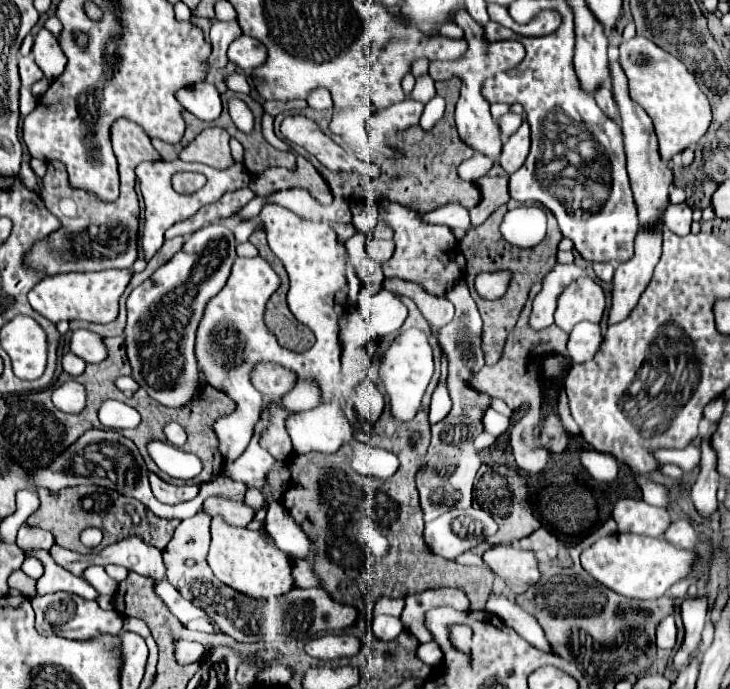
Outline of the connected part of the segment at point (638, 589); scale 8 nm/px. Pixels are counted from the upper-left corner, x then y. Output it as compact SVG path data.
M633 533L605 535L581 553L581 565L593 579L597 579L599 583L603 583L605 587L613 589L623 597L633 597L633 599L663 597L673 583L689 575L691 565L697 559L699 559L697 553L675 547L665 539L649 539Z

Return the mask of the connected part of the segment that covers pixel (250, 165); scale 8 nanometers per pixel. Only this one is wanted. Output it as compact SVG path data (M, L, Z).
M243 97L247 101L247 105L251 107L251 111L255 113L255 129L251 135L243 135L231 121L231 117L227 115L227 111L221 113L221 117L215 121L215 125L223 127L229 135L237 137L239 143L245 149L243 155L243 165L251 175L261 175L263 171L267 171L269 167L287 167L287 169L295 169L295 153L281 153L275 147L271 147L263 133L261 133L261 105L255 103L251 97Z

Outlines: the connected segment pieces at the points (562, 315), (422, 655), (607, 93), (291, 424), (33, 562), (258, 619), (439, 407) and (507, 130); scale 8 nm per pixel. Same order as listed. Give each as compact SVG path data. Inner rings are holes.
M583 275L559 295L555 309L555 325L569 333L581 321L599 323L603 317L603 309L605 309L603 289L593 279Z
M423 643L417 647L417 657L427 663L429 667L435 667L437 663L441 663L441 649L437 649L437 643Z
M607 87L597 89L597 91L595 91L595 101L597 101L597 105L605 111L605 115L607 115L609 119L619 121L619 109L617 109L617 105L615 105L615 99L613 99L611 89L607 89Z
M337 399L329 405L293 413L285 423L295 453L337 451L353 435L351 421L341 411Z
M27 557L27 559L23 561L21 569L23 569L29 577L33 577L33 579L39 579L39 577L43 575L43 565L41 565L37 559L33 559L33 557Z
M197 513L195 517L183 519L177 525L171 543L163 549L165 565L167 565L167 569L171 569L171 585L187 601L191 601L195 607L203 609L217 623L217 627L221 631L229 633L237 641L243 641L243 643L263 641L263 633L275 633L273 627L269 629L269 625L267 625L267 607L269 605L261 603L245 593L239 593L225 583L223 585L219 583L219 579L213 575L213 571L205 563L205 555L209 551L209 541L211 541L209 525L211 525L211 519L205 513Z
M445 383L437 385L433 397L431 397L431 409L429 409L429 423L435 425L439 421L445 419L445 415L451 411L451 399L449 399L449 393L447 393L447 387Z
M505 113L505 115L497 121L497 125L499 125L499 129L501 129L503 141L517 131L517 127L521 125L521 121L523 121L523 117L521 117L521 115L513 115L513 113Z

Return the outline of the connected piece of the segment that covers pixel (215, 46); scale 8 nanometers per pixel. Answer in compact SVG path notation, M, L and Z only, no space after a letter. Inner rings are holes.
M215 21L210 28L211 57L207 59L209 67L223 67L227 63L227 47L233 39L241 35L241 27L235 21Z

